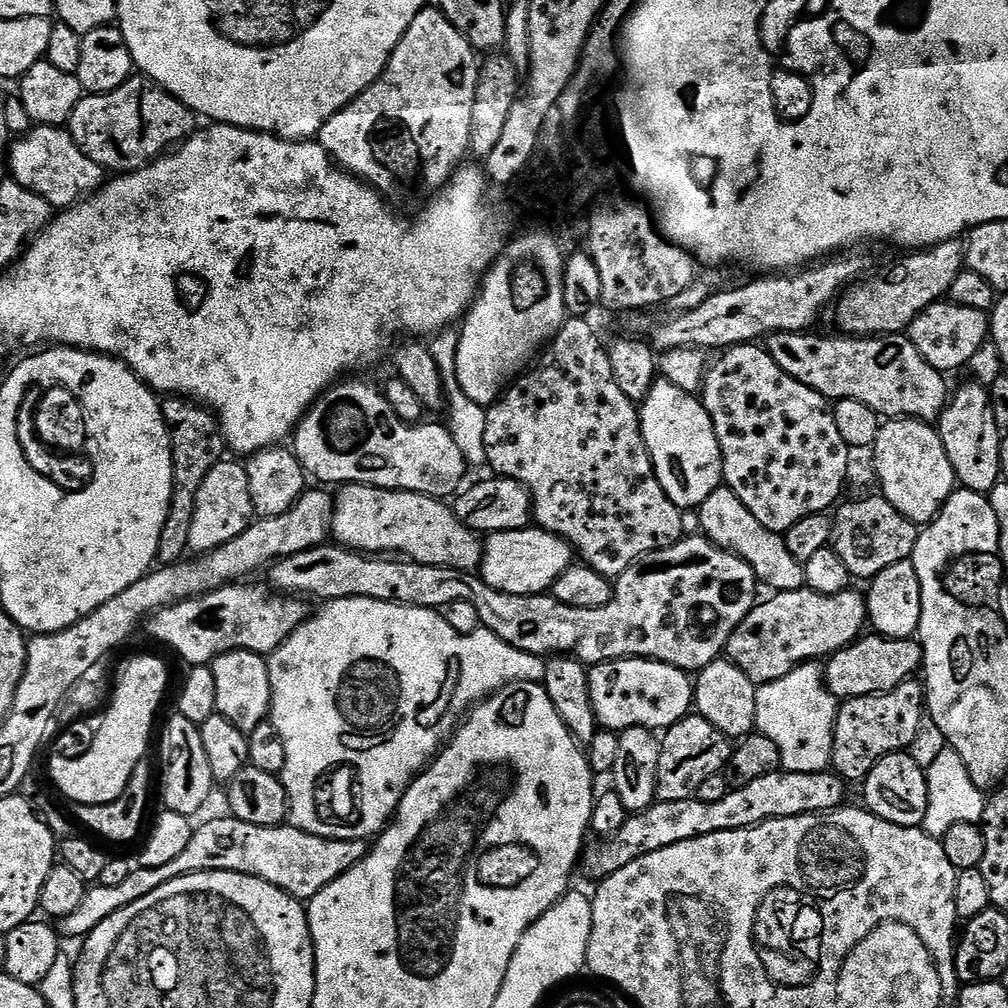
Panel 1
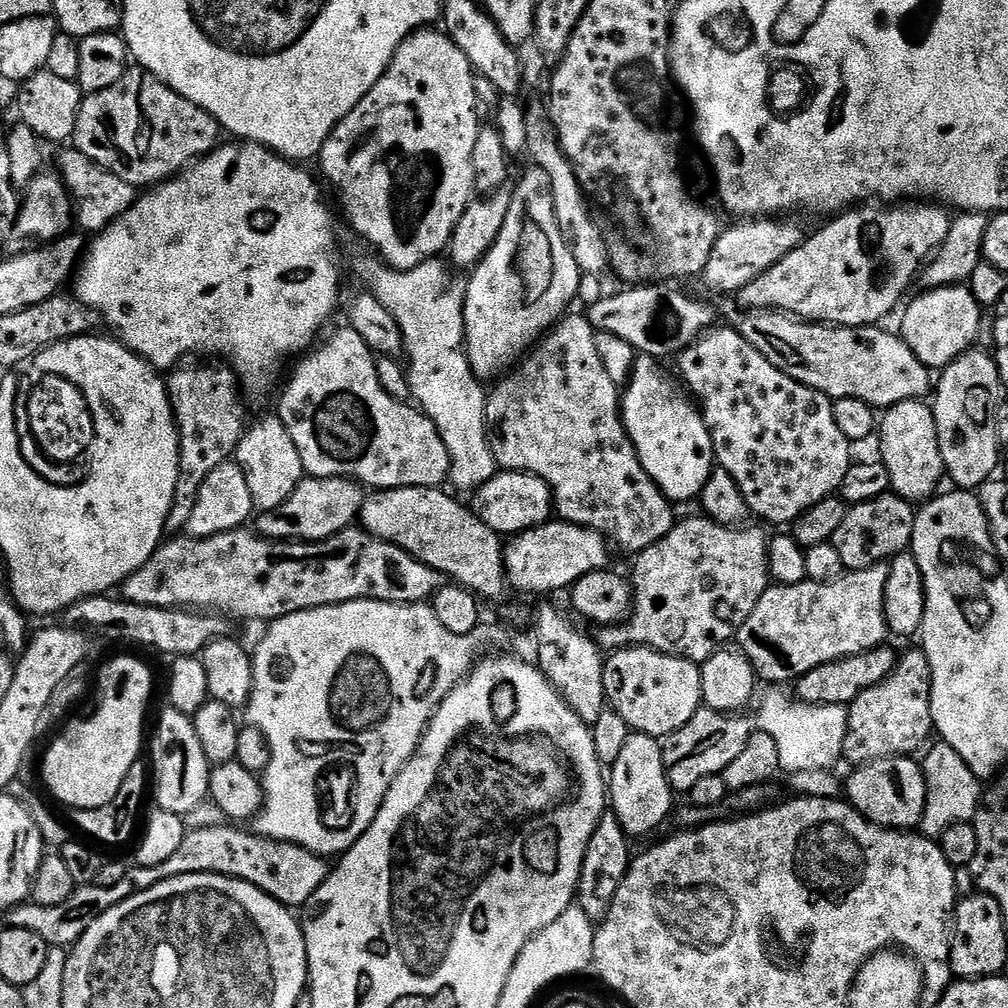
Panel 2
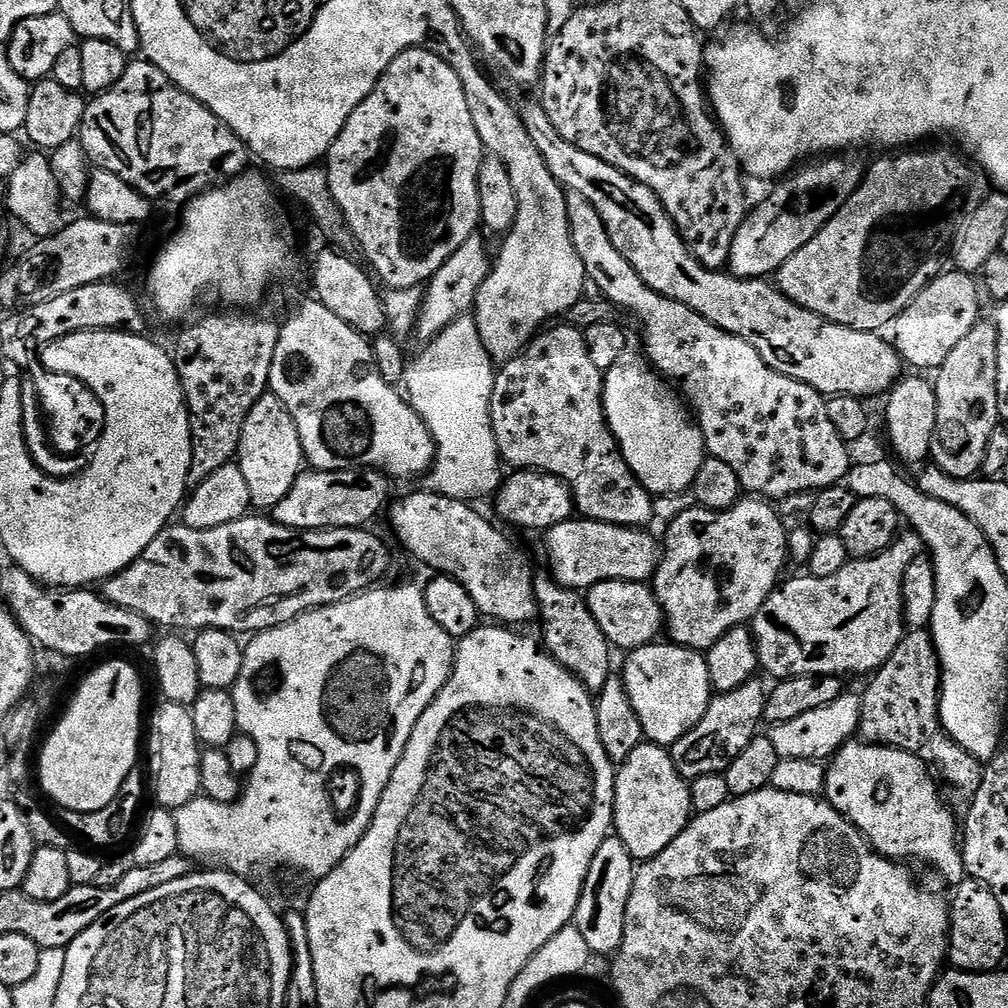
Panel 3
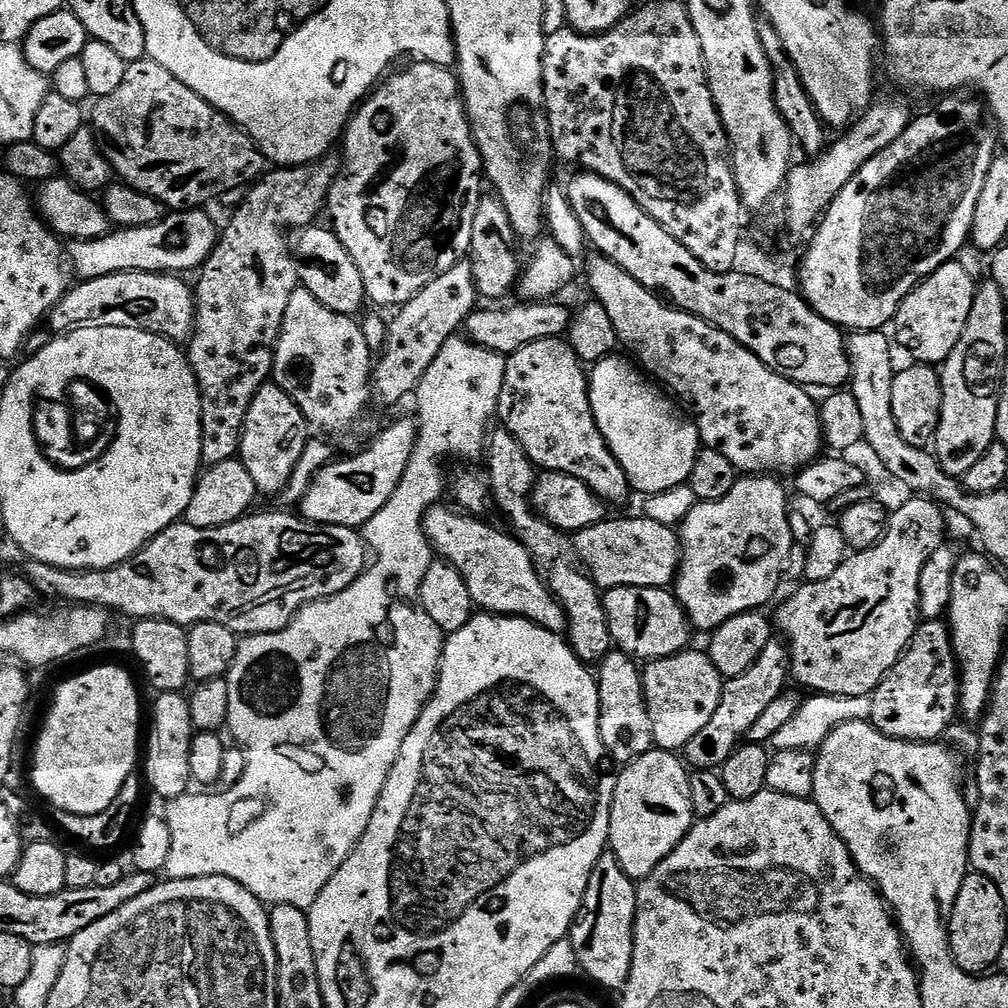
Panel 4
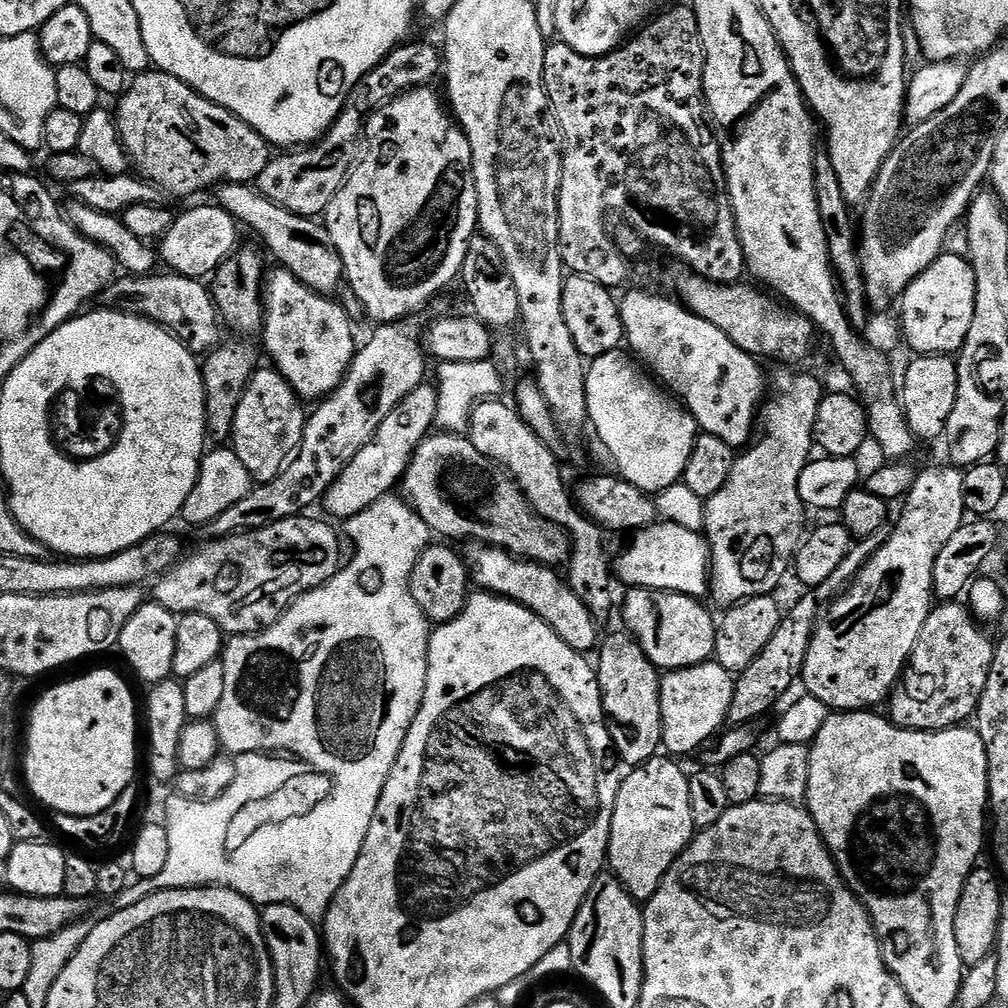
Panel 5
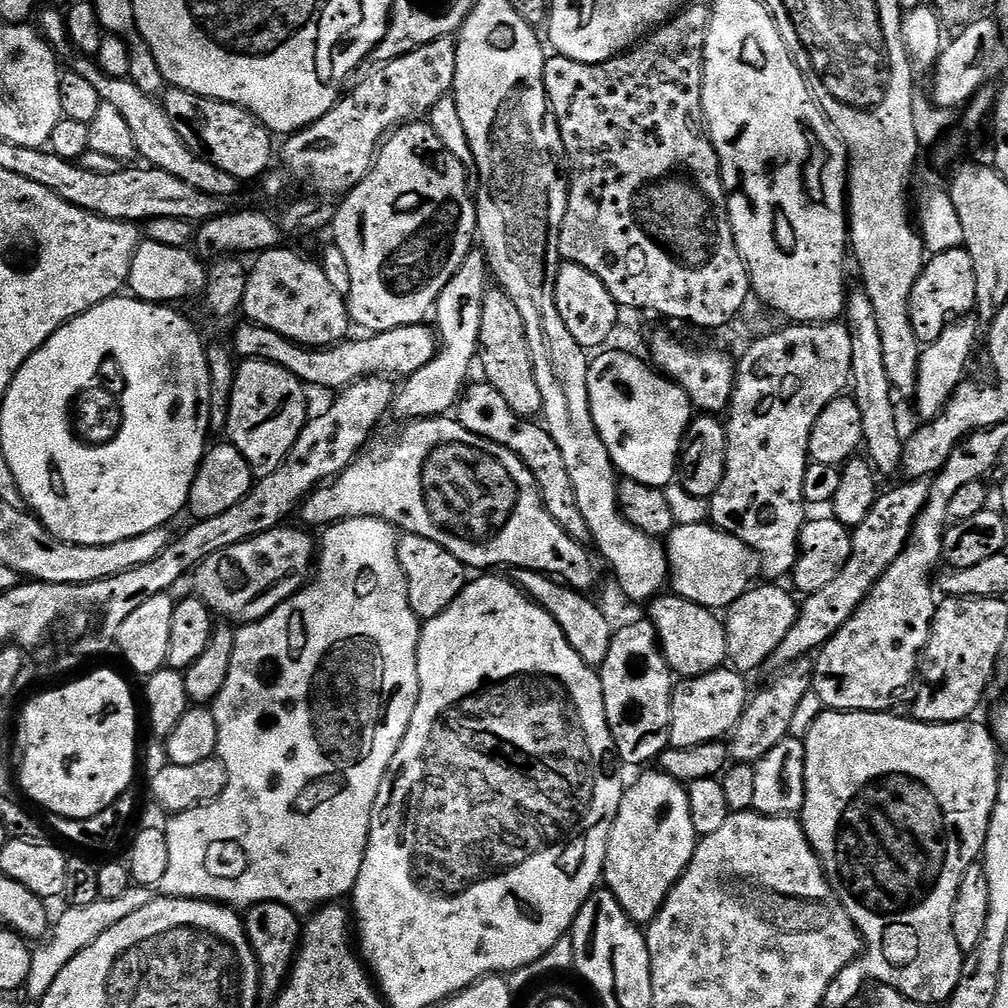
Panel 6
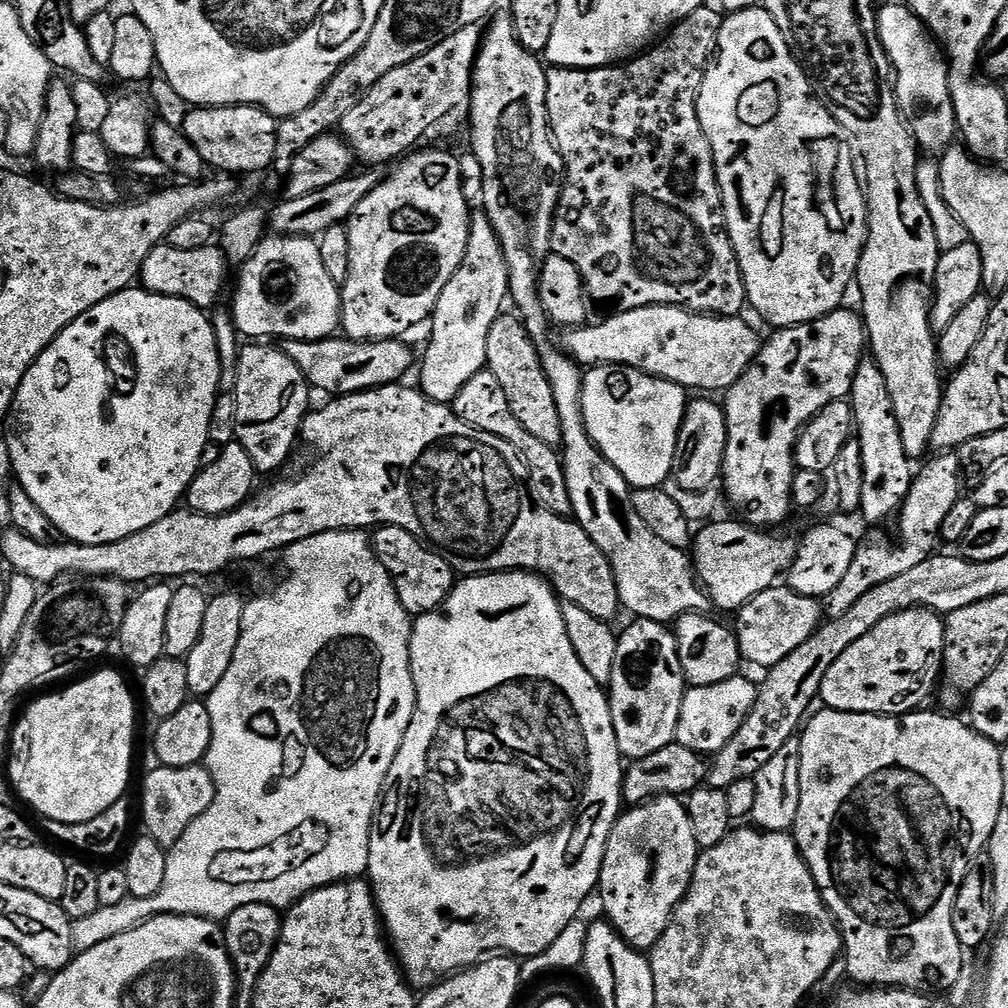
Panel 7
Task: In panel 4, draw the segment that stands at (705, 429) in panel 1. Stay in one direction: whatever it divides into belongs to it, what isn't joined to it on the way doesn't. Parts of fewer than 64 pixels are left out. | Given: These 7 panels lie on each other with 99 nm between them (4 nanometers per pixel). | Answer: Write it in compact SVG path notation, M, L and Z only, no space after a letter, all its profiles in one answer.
M620 354L591 365L588 397L598 430L602 430L602 438L606 438L629 485L644 492L645 497L686 484L702 447L695 419L684 417L681 409L659 390L631 359L623 360Z

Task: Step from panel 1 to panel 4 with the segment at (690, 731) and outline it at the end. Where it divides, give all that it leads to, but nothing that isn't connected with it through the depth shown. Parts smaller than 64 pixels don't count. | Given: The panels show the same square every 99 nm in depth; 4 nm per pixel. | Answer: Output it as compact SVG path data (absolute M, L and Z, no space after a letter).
M773 638L766 642L766 650L762 650L758 662L754 662L750 670L725 679L714 718L710 718L710 723L703 730L698 730L694 738L690 738L682 750L683 759L696 770L719 770L726 758L730 758L730 754L734 754L734 750L740 747L750 726L754 726L754 721L766 711L766 706L770 706L770 702L774 702L774 698L778 698L778 694L789 687L788 680L790 684L788 645L783 639Z

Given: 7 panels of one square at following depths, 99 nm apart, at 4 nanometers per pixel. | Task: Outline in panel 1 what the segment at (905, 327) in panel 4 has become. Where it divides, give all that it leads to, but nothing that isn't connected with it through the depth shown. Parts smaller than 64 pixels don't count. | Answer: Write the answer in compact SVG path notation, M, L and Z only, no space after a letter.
M937 302L922 310L918 318L914 318L906 335L914 342L918 354L922 354L926 362L930 362L930 366L934 366L942 373L951 374L955 368L967 369L978 348L989 339L990 316L983 308Z

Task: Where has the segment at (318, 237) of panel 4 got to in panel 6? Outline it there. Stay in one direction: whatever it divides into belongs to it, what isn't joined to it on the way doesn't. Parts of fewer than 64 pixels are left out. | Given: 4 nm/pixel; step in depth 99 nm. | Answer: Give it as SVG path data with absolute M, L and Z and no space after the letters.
M80 56L74 64L71 64L71 71L81 74L86 82L92 83L94 90L97 90L101 103L116 106L122 118L126 119L130 132L134 135L137 155L147 165L158 168L172 174L174 178L182 178L182 182L187 182L189 186L194 186L194 190L202 190L202 194L210 194L214 198L228 200L232 198L239 188L242 188L241 181L236 179L234 174L226 174L226 170L218 170L204 157L198 156L186 142L182 142L181 135L174 130L172 119L168 116L163 105L158 103L153 97L143 94L131 80L110 78L93 59Z

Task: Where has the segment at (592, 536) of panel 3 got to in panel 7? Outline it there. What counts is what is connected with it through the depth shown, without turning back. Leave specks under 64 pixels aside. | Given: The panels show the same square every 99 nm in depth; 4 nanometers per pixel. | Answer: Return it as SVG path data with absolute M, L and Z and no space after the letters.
M737 520L705 523L701 527L705 528L694 536L694 567L699 583L706 589L709 601L729 614L739 612L747 600L773 587L779 581L776 579L779 576L781 579L782 574L791 568L792 559L796 557L795 539L775 536L775 531L753 528Z

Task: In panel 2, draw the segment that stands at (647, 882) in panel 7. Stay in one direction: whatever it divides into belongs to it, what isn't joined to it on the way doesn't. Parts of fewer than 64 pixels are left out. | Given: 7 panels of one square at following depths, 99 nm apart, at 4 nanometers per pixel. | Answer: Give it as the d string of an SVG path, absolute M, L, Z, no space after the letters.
M641 732L630 734L618 762L610 766L610 808L629 837L648 836L664 824L664 819L674 812L674 793L666 778L664 749L661 741Z

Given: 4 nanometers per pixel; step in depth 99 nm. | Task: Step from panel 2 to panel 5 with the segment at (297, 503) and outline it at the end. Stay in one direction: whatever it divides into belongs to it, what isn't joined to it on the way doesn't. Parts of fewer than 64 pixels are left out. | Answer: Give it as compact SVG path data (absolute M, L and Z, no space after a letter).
M425 382L417 386L382 422L382 426L374 434L374 438L342 470L342 474L326 490L322 501L325 508L332 516L337 516L340 522L346 522L352 516L362 514L374 502L378 502L383 496L389 495L392 488L401 483L412 455L418 450L420 443L433 431L436 422L436 411L438 410L438 398L435 387Z

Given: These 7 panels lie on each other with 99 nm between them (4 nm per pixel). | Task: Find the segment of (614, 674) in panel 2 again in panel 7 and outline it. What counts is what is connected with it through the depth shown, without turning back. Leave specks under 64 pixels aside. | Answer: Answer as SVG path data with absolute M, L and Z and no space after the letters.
M744 674L731 676L726 682L714 686L689 687L682 698L682 710L678 714L678 730L675 743L701 754L715 754L738 734L742 722L750 714L756 701L757 685L751 684Z

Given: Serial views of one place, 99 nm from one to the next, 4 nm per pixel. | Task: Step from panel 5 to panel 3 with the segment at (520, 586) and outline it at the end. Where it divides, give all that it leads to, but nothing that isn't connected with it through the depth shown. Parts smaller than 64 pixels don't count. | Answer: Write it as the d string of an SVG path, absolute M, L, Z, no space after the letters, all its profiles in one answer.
M421 490L414 496L400 500L392 508L392 528L406 551L412 552L416 560L429 564L433 573L449 576L466 586L466 594L474 598L474 606L478 606L481 617L490 619L500 626L520 626L527 620L536 620L538 605L535 598L535 582L533 573L528 572L528 564L524 556L483 516L471 508L471 503L455 500L449 496L440 496L436 492Z

